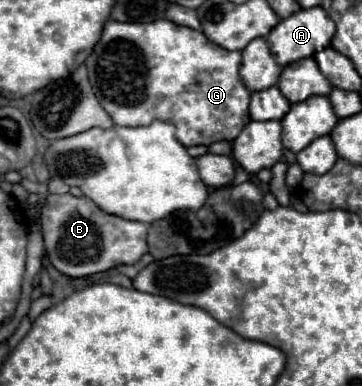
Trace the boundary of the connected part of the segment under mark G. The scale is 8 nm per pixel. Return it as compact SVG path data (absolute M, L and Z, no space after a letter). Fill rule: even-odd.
M156 19L150 23L108 21L102 29L100 41L86 59L86 67L96 99L102 103L102 107L116 125L142 127L150 125L154 119L162 119L166 123L174 123L174 127L178 129L178 141L184 147L190 147L210 145L222 139L232 141L250 121L250 91L238 75L240 53L226 51L224 47L208 41L202 31L176 25L168 19Z

